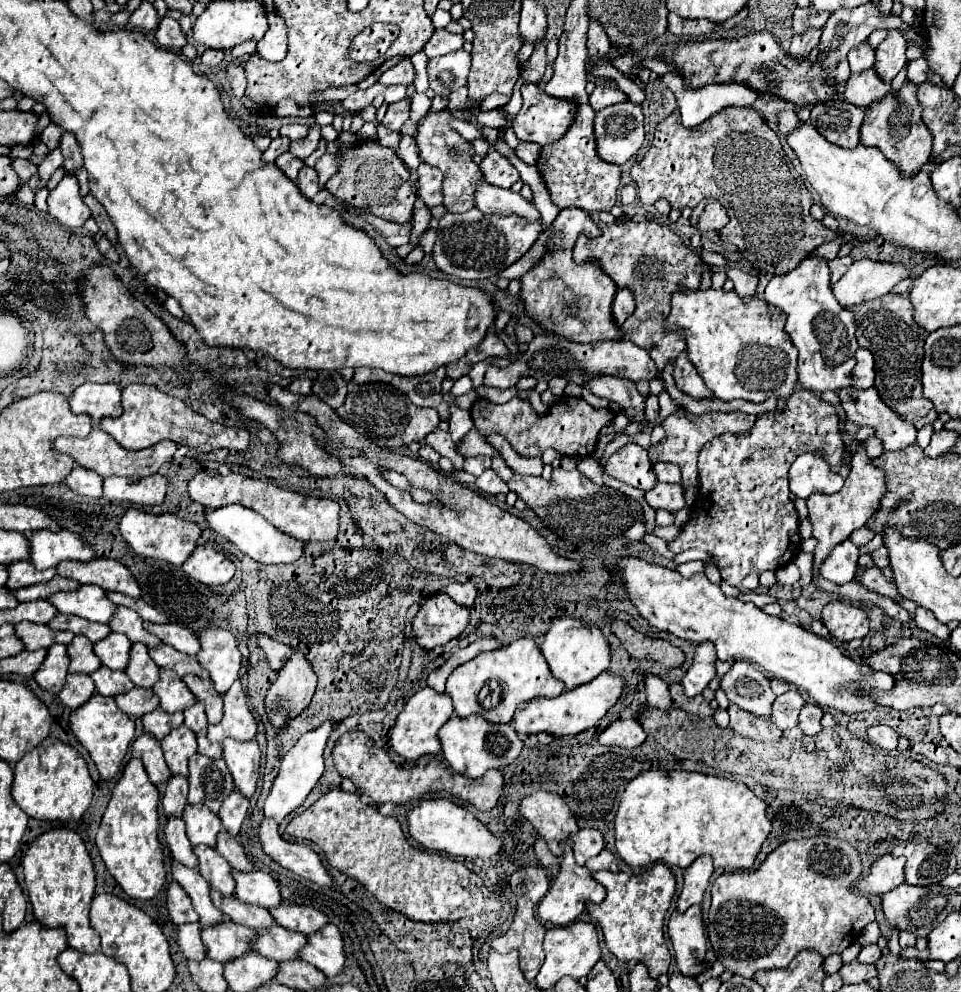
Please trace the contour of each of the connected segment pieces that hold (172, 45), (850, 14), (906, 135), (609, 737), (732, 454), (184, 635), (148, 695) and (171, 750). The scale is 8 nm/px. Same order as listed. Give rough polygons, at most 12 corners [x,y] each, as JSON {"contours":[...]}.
{"contours":[[[163,17],[155,37],[165,49],[183,49],[179,21]],[[873,1],[839,9],[819,41],[819,61],[831,75],[851,47],[873,29],[901,30],[907,43],[928,43],[901,17],[879,15]],[[905,83],[867,107],[861,145],[903,177],[931,157],[931,133]],[[637,719],[613,721],[599,743],[639,747],[647,733]],[[795,391],[699,453],[671,553],[707,551],[739,587],[801,551],[787,473],[843,439],[833,405]],[[145,623],[163,643],[195,657],[199,639],[177,623]],[[133,687],[115,703],[129,717],[159,707],[153,689]],[[181,725],[161,741],[171,773],[187,777],[195,733]]]}

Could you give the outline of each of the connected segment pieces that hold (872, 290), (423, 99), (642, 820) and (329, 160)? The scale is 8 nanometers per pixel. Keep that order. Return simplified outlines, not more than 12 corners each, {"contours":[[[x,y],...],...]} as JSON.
{"contours":[[[857,259],[833,285],[843,307],[887,295],[909,271]],[[415,92],[411,99],[410,121],[413,136],[420,119],[430,110],[432,100]],[[647,771],[623,791],[631,867],[751,869],[769,833],[747,785]],[[337,153],[323,155],[315,171],[323,187],[337,171]]]}

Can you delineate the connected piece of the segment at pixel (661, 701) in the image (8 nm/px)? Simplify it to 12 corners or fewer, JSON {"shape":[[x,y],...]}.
{"shape":[[645,677],[647,701],[651,707],[669,711],[673,699],[669,685],[655,677]]}

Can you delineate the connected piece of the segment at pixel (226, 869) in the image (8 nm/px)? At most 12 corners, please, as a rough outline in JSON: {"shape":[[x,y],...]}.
{"shape":[[197,845],[197,869],[211,887],[235,895],[229,863],[211,847]]}

